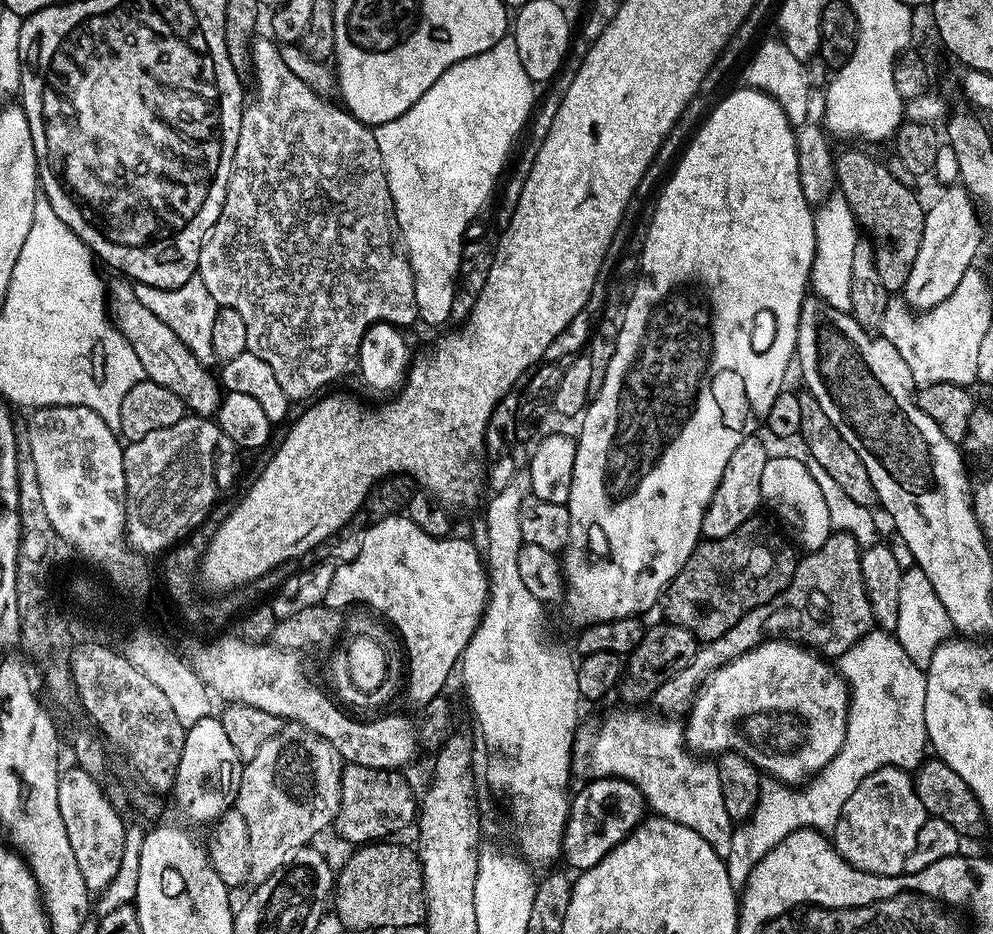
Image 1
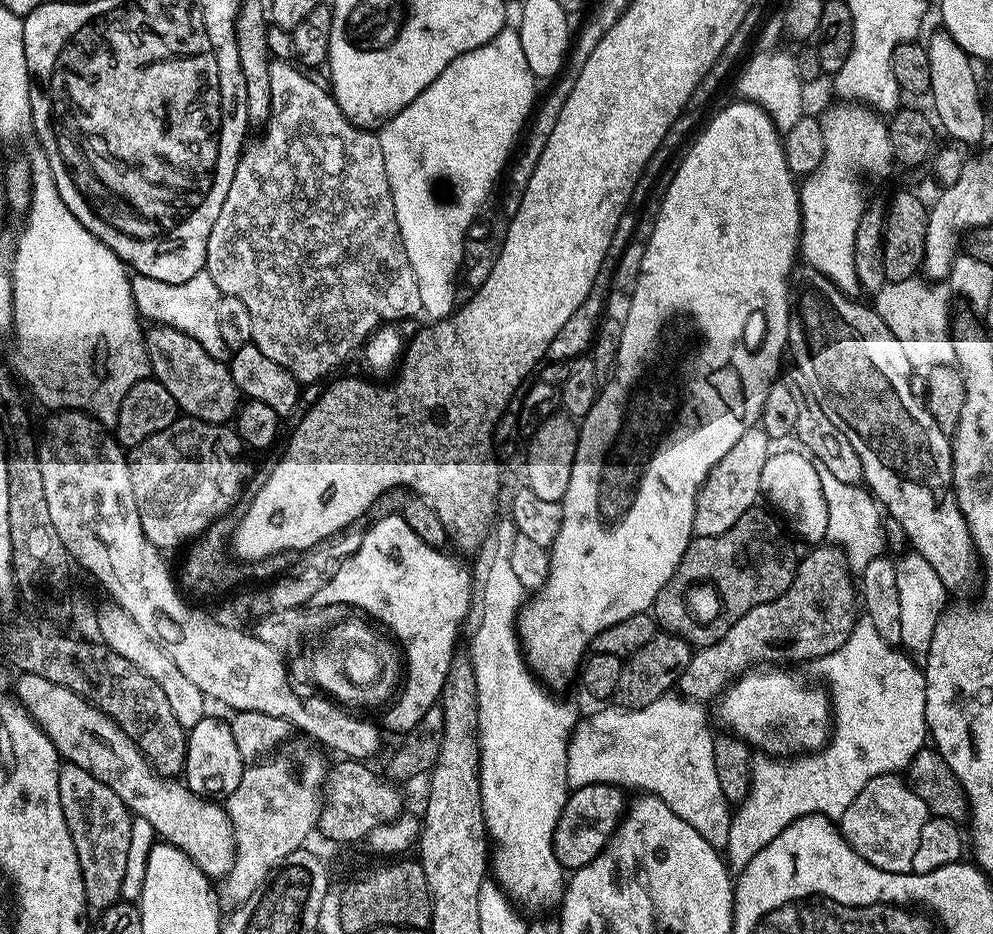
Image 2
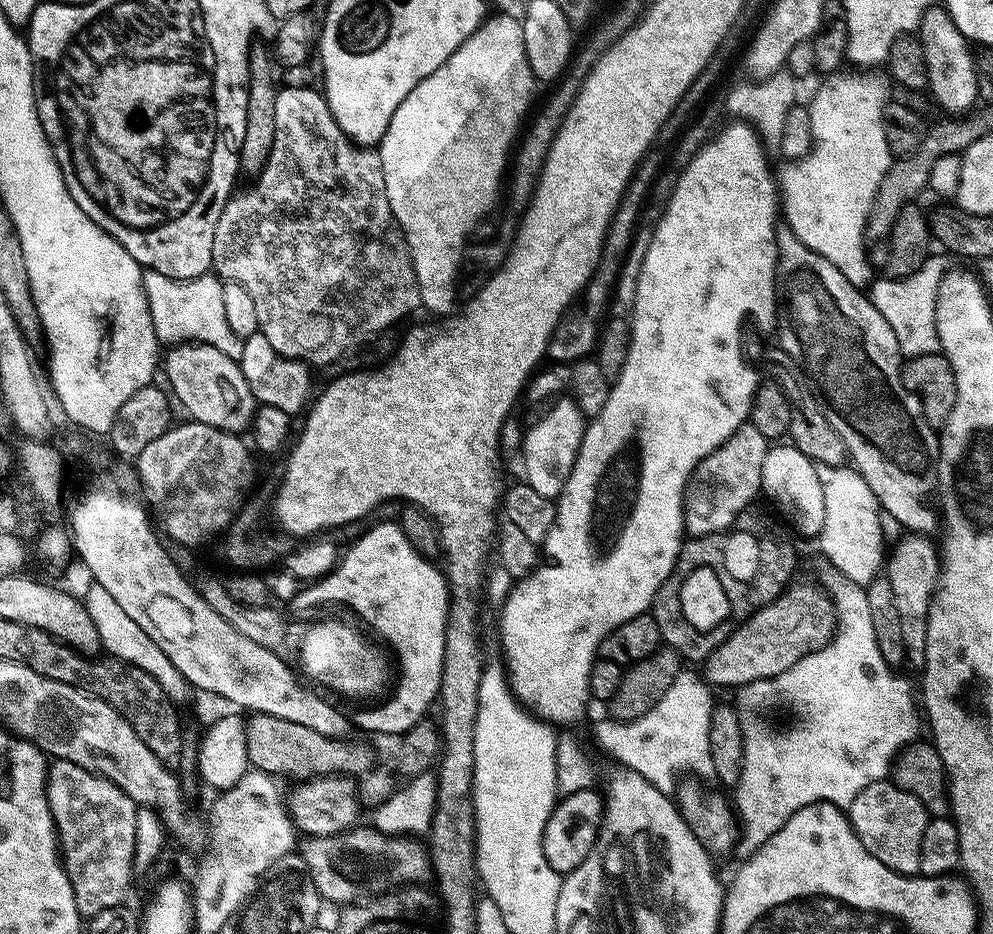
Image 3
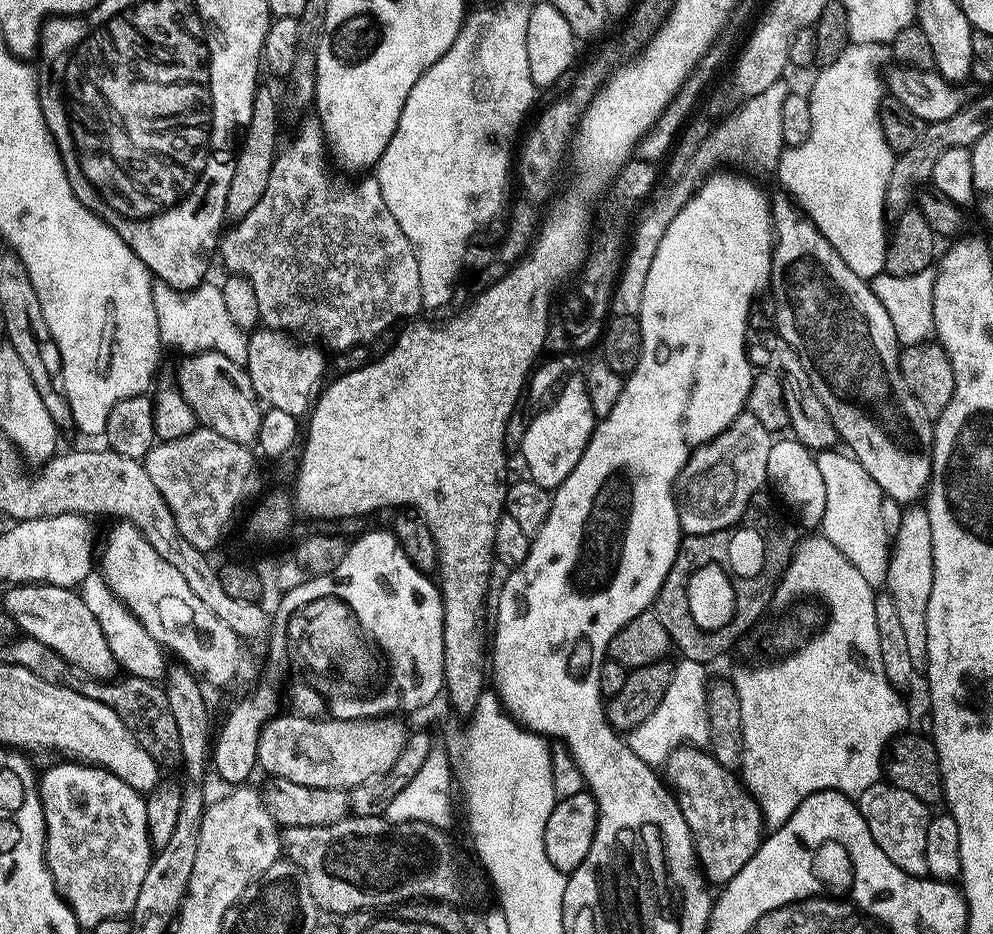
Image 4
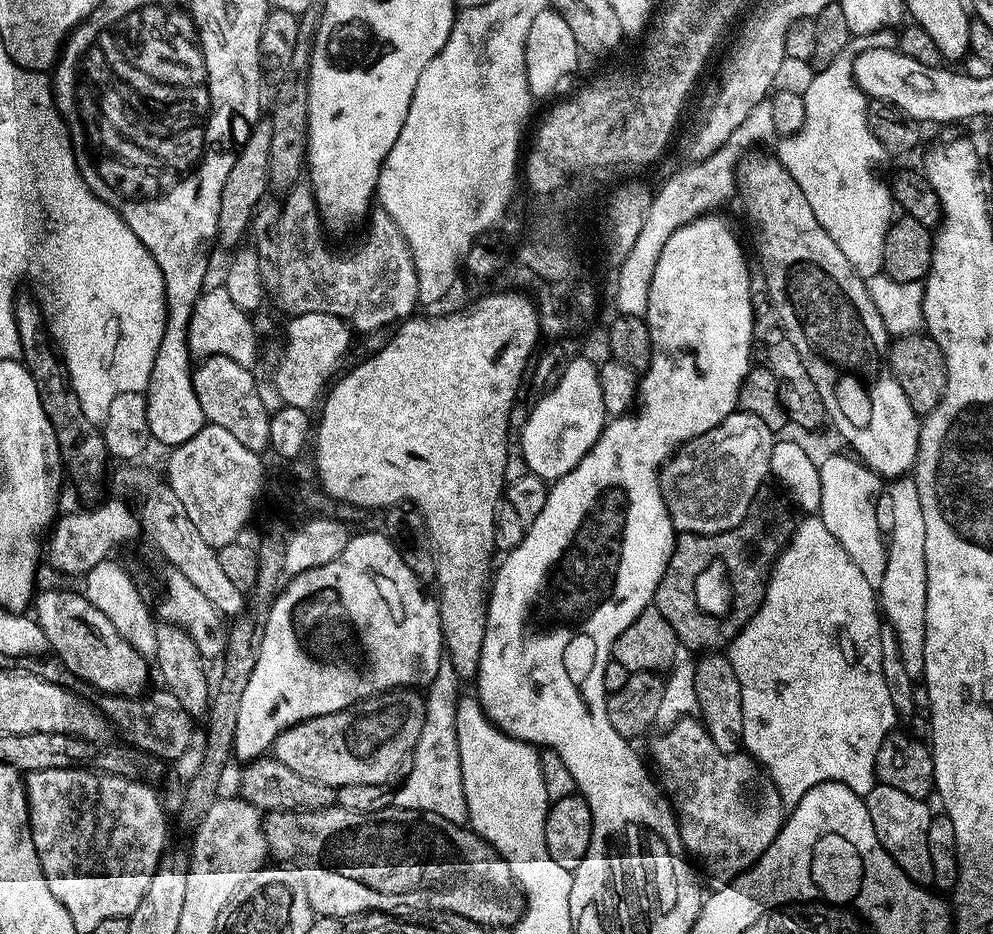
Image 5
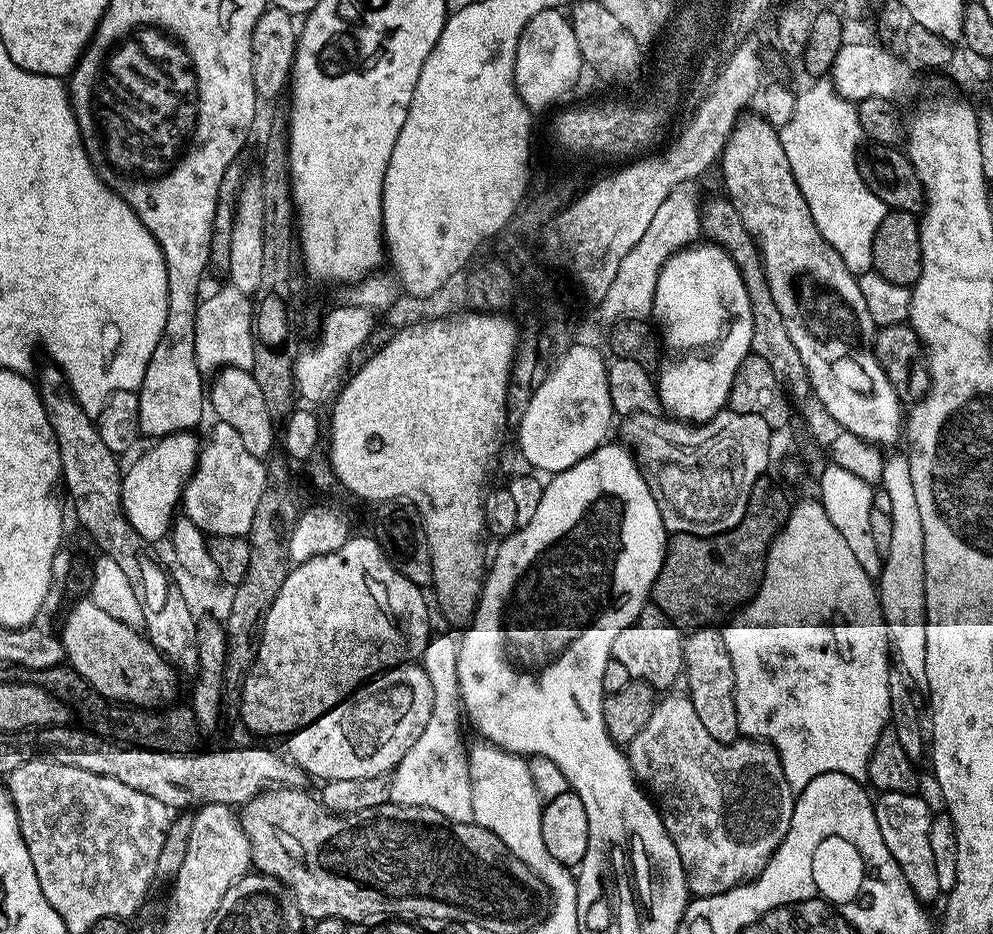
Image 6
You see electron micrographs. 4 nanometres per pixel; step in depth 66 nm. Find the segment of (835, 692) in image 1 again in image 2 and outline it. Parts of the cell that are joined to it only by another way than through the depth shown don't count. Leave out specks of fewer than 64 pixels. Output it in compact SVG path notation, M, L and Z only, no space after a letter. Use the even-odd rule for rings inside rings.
M780 666L749 670L724 688L718 700L720 705L716 708L716 716L728 727L725 729L730 730L731 735L745 740L753 749L769 756L791 758L800 753L819 752L828 743L834 727L829 693L820 688L807 684L802 677L792 672L783 672Z

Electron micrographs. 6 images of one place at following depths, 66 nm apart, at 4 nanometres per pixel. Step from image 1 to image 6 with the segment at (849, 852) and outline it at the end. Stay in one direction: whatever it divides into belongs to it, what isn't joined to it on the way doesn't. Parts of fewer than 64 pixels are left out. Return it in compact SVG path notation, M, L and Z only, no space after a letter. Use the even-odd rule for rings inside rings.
M880 792L874 800L878 830L882 830L882 842L886 842L886 850L898 862L902 874L906 874L906 882L910 882L910 890L914 890L921 902L941 899L938 886L938 873L934 866L934 850L930 850L930 826L933 809L928 809L926 801L920 794L911 792Z

